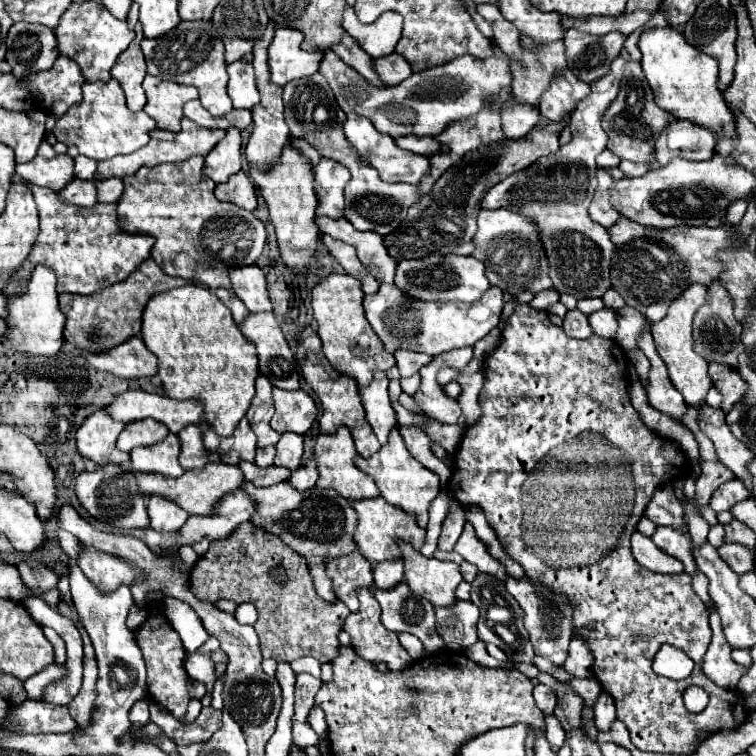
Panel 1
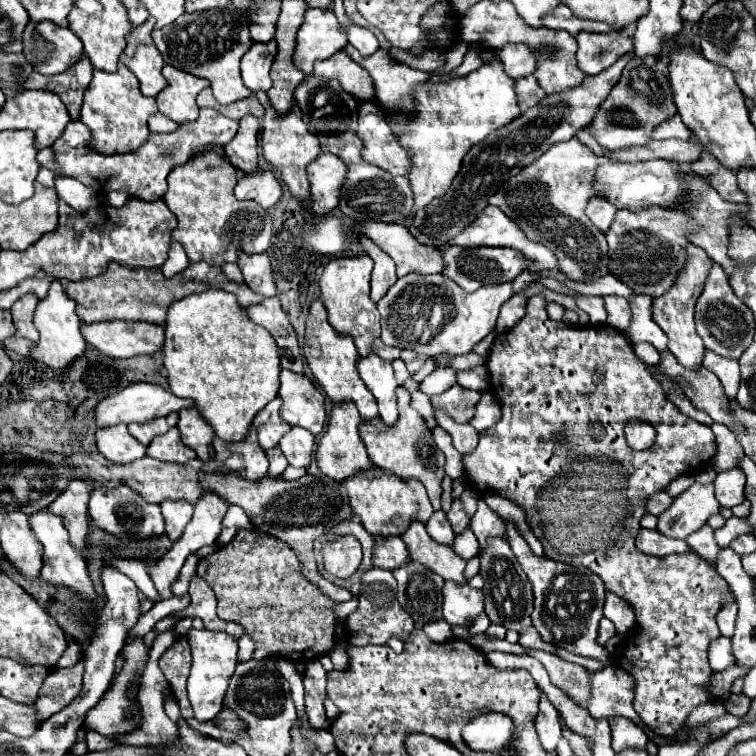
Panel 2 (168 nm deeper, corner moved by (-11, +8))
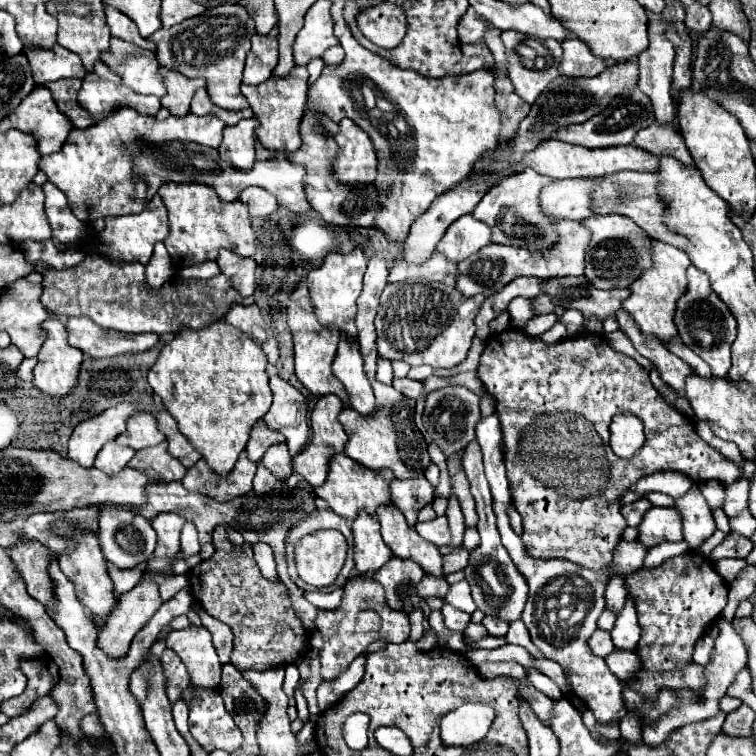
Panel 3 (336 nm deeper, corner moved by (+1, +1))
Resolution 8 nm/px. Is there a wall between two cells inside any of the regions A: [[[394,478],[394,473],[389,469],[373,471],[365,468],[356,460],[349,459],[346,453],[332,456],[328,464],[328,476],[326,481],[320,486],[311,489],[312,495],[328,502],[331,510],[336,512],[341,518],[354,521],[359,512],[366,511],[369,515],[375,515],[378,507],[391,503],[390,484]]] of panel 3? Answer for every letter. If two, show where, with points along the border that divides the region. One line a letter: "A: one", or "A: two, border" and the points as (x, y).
A: one

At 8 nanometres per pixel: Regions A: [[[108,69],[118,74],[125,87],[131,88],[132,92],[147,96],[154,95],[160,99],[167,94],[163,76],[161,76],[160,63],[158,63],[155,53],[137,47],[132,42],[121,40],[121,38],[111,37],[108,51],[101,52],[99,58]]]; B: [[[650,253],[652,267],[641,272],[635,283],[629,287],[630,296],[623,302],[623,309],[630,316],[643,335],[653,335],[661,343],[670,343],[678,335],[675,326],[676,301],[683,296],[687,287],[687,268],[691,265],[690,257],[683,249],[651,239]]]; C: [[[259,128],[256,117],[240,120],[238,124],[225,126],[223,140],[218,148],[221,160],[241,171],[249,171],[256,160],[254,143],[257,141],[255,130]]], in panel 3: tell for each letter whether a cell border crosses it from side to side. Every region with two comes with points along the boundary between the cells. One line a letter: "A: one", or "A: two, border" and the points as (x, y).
A: one
B: one
C: one

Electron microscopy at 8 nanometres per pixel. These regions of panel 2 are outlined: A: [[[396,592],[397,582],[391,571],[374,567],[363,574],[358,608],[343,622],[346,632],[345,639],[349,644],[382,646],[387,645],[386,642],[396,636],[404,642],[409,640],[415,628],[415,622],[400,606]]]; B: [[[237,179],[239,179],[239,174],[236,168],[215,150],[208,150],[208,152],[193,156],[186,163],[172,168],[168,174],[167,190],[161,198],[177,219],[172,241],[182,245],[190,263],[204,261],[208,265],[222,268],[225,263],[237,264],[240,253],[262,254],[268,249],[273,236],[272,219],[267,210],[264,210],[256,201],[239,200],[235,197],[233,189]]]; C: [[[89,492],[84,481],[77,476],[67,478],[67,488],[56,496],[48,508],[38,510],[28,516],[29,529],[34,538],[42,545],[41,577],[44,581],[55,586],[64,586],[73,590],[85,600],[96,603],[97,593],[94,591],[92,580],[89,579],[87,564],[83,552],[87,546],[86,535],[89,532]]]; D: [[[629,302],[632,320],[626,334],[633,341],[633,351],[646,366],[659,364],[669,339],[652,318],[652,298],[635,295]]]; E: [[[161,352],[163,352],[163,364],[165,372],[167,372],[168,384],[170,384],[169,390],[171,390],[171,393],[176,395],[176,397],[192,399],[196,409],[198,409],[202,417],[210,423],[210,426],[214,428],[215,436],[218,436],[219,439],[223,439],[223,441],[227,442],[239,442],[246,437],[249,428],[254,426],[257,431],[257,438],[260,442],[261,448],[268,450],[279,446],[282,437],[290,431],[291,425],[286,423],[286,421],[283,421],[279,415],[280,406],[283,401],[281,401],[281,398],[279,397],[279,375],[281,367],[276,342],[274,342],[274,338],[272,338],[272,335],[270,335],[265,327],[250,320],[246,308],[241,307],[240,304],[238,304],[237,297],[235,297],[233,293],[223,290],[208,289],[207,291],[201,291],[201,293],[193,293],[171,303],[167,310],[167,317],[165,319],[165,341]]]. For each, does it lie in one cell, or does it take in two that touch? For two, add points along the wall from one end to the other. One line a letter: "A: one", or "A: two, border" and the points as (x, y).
A: one
B: one
C: two, border (47, 509), (60, 518), (63, 527), (67, 531), (70, 544), (82, 554)
D: two, border (633, 341), (647, 341), (659, 354)
E: two, border (278, 396), (276, 395), (253, 418), (252, 425)

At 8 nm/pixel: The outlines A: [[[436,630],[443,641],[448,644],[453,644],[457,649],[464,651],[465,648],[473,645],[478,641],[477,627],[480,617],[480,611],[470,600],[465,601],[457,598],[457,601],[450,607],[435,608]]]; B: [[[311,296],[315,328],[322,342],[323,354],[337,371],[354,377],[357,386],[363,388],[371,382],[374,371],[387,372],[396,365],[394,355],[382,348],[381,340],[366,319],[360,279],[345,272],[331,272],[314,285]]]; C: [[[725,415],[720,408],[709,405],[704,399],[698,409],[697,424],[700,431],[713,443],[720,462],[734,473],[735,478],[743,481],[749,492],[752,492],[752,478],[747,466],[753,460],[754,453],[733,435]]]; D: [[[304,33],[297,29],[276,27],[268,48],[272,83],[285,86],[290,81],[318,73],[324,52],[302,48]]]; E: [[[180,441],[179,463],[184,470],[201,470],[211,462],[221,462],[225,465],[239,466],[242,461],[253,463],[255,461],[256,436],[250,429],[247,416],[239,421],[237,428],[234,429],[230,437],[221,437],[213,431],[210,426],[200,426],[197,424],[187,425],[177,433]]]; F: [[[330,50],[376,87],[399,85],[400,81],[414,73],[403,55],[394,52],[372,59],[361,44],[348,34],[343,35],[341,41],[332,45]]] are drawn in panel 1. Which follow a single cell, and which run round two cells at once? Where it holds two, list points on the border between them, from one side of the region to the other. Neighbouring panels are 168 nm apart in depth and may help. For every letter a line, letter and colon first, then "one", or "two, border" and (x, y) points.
A: one
B: one
C: one
D: one
E: two, border (203, 427), (201, 433), (202, 444), (211, 452), (214, 452), (220, 461)
F: two, border (372, 59), (373, 71), (384, 85)

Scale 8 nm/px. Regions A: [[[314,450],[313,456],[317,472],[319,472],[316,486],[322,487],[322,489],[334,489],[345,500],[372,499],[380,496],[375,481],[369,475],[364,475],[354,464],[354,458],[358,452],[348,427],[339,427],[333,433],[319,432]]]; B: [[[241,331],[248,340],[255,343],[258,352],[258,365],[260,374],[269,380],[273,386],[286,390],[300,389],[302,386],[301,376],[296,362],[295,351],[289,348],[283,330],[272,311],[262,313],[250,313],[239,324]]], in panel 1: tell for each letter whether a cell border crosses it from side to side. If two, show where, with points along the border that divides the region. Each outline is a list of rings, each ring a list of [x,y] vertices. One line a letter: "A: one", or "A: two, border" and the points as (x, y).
A: one
B: one

